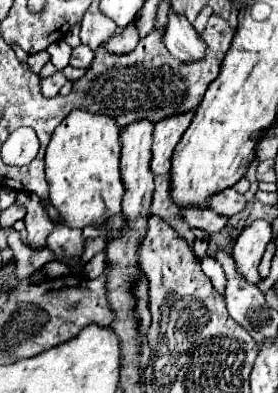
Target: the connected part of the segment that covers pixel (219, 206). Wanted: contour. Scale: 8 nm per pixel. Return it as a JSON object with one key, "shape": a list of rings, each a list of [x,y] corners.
{"shape":[[[226,189],[226,193],[218,193],[218,197],[210,199],[210,207],[216,213],[222,213],[226,217],[232,217],[240,213],[246,207],[246,197],[236,193],[234,189]]]}

